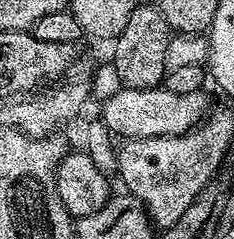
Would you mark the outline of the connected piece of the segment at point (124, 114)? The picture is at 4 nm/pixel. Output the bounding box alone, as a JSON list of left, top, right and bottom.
[99,88,206,140]

